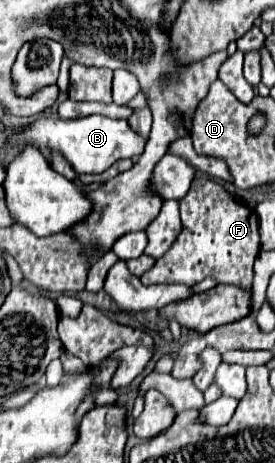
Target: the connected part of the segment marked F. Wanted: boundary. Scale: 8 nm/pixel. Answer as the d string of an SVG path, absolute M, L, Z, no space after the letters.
M197 177L189 193L179 199L181 233L171 249L155 261L153 269L141 277L143 285L157 283L199 283L205 277L215 277L219 283L231 283L237 287L251 287L253 263L259 255L259 219L257 213L237 203L219 183L213 179Z

